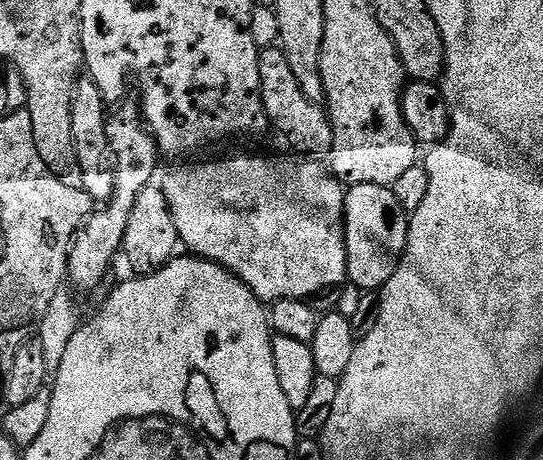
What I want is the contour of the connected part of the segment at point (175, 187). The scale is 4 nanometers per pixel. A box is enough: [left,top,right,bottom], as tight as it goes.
[159,155,347,301]

